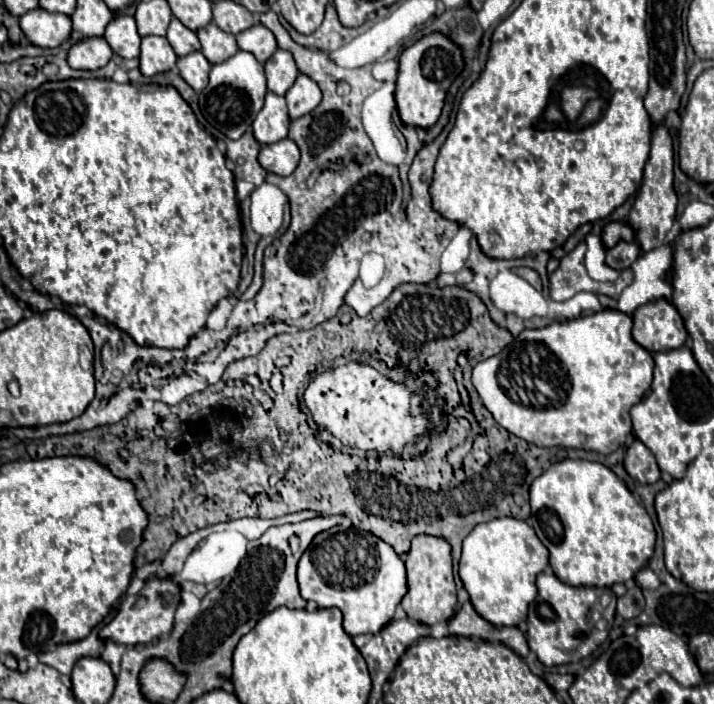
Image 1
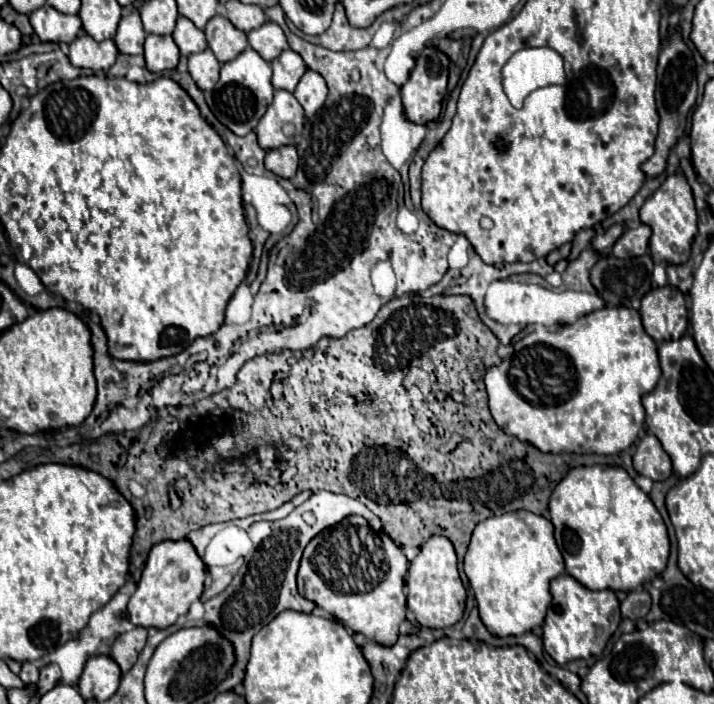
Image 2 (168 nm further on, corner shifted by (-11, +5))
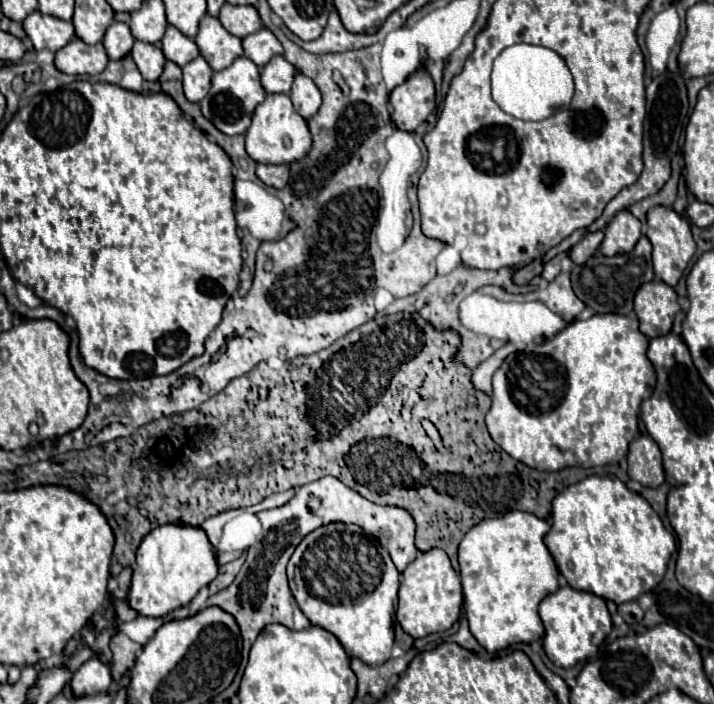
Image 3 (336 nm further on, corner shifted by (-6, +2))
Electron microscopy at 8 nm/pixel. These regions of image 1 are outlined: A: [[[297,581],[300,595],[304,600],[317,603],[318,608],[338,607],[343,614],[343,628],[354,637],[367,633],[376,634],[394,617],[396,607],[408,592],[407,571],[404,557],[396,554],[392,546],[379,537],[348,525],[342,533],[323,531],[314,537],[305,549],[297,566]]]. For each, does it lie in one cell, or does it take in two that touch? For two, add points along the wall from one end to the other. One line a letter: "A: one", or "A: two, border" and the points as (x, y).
A: one

